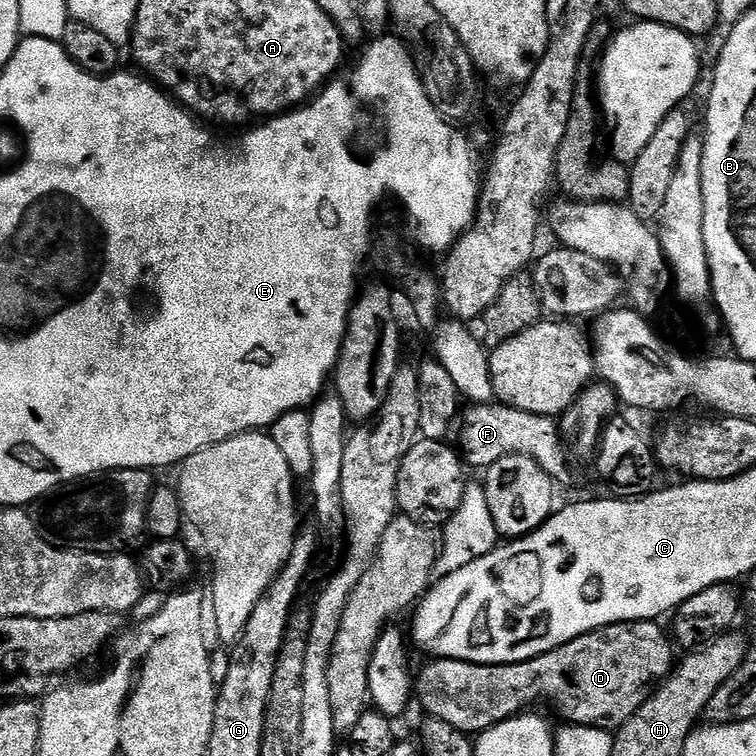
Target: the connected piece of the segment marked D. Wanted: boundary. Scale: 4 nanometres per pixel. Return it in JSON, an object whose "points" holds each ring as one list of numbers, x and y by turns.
{"points":[[631,620,630,622,622,622,621,624,611,624,610,626,606,626,605,628,599,628,598,630,594,630,593,632,587,632,586,634,582,634,578,638,574,638,570,642,566,642,562,646,558,646,557,648,555,648,554,650,550,650,546,654,542,654,538,658,530,658,526,662,514,662,513,664,475,664,474,662,466,662,465,660,441,660,439,658,432,658,427,661,429,664,426,665,420,673,415,673,414,696,417,701,420,699,420,704,422,707,425,708,425,713,427,713,428,716,438,718,442,722,450,722,450,726,454,726,460,732,467,732,469,734,479,734,485,732,487,728,492,728,495,724,501,724,503,720,509,720,511,716,518,716,527,713,529,709,531,709,528,708,531,706,531,704,540,704,543,702,543,700,545,700,545,702,548,703,549,706,552,707,553,710,556,711,562,719,564,719,563,723,565,725,577,724,578,726,582,726,583,728,590,728,593,730,599,730,599,728,612,728,611,730,619,730,619,728,621,728,622,725,624,725,624,723,627,722,627,720,629,720,629,718,631,718,634,713,638,711,638,709,640,709,640,707,642,707,642,705,644,705,644,703,646,703,649,698,652,697,652,694,653,692,655,692,658,685,662,683,665,678,667,678,669,672,671,672,674,667,674,659,672,660,672,652,674,653,673,641,670,639,669,633,665,631,665,629,663,632,663,630,659,628,660,626,661,625,654,620]]}

